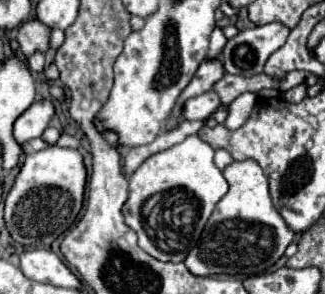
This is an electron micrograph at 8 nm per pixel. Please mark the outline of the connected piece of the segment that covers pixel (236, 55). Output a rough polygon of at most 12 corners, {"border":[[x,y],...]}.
{"border":[[267,23],[227,41],[227,73],[253,77],[285,45],[289,27]]}

